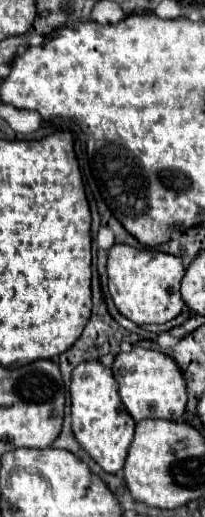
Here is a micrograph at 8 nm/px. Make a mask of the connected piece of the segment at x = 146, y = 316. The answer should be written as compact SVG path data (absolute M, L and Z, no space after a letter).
M114 244L108 254L108 288L116 308L134 324L164 324L176 318L182 308L180 280L186 272L182 258L158 252L154 248L134 248L128 244Z

